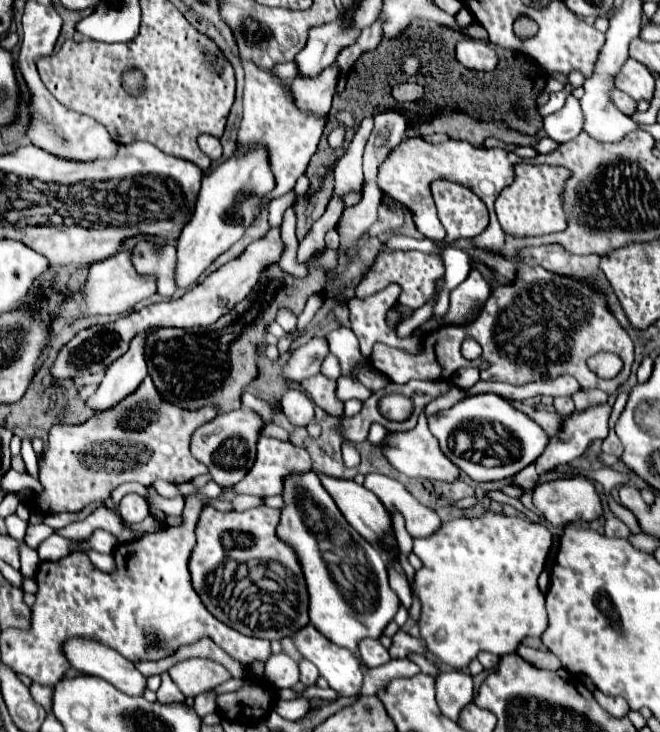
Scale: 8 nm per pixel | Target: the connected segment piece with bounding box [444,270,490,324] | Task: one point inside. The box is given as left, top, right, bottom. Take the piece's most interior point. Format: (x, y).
(471, 294)

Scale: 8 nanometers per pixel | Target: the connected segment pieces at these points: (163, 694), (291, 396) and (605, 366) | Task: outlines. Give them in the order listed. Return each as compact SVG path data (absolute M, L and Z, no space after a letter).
M162 674L162 686L158 688L158 702L184 702L184 694L170 680L168 674Z
M288 390L282 400L282 412L294 426L308 426L314 420L314 404L300 390Z
M600 352L588 358L588 368L602 378L614 378L620 370L620 358L612 353Z

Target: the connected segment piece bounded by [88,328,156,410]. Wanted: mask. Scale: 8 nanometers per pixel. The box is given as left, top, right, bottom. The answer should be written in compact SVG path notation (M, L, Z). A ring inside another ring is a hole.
M150 328L148 332L142 332L140 336L132 338L132 344L126 354L122 354L118 360L114 360L106 368L106 376L102 384L98 386L96 394L88 398L88 406L92 410L106 410L118 404L122 398L132 394L148 374L146 370L146 358L144 358L144 344L146 338L156 328Z

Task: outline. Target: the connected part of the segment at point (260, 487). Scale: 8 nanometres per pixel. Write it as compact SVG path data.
M260 436L260 440L258 440L258 456L256 456L256 462L254 462L252 470L248 472L248 476L240 484L236 484L236 488L230 488L222 496L222 500L232 500L236 494L254 494L254 496L262 496L262 498L282 494L284 480L290 474L304 474L310 468L312 468L310 466L310 456L308 456L308 452L304 448L298 448L292 442L282 442L282 440L276 440L276 438Z

